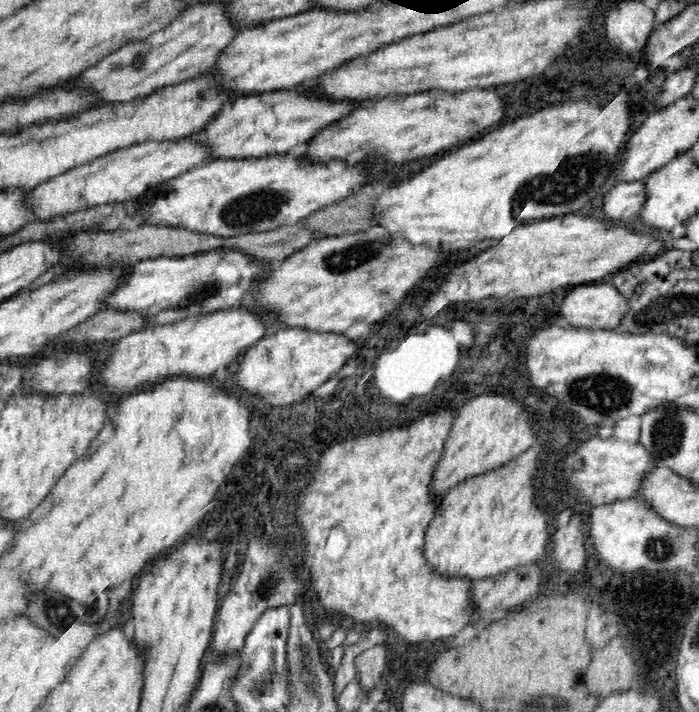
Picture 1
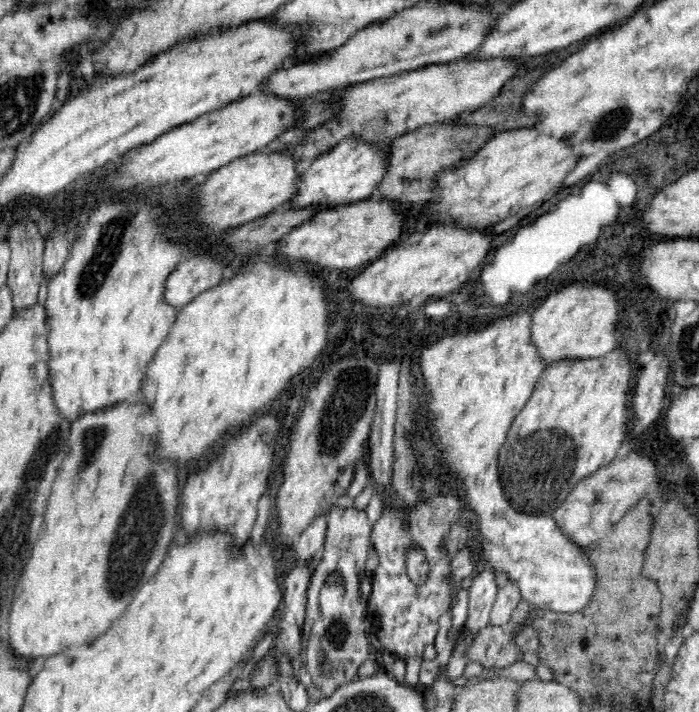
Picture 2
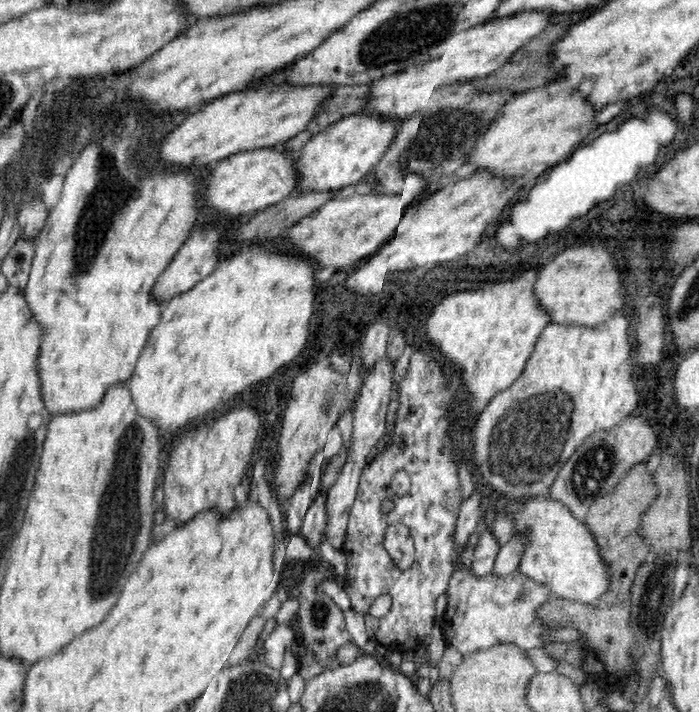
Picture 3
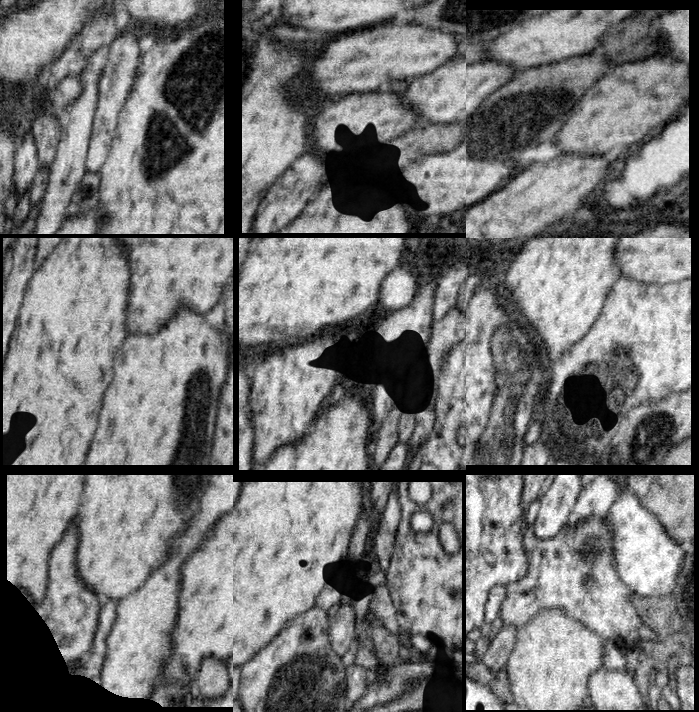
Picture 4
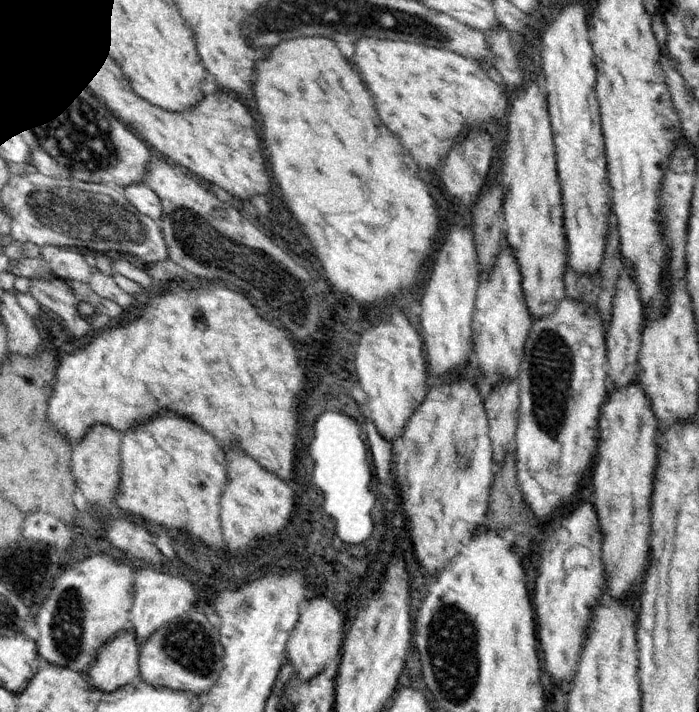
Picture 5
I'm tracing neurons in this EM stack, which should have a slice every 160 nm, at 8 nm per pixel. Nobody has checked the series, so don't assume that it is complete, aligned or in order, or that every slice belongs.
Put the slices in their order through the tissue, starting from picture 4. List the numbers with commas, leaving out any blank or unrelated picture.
4, 3, 2, 5, 1

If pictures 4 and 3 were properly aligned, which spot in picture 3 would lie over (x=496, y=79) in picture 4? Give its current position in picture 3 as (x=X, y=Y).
(x=444, y=77)

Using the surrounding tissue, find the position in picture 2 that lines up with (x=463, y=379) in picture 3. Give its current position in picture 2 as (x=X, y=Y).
(x=483, y=391)

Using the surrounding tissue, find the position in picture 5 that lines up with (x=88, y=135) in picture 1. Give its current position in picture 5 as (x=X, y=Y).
(x=672, y=228)

